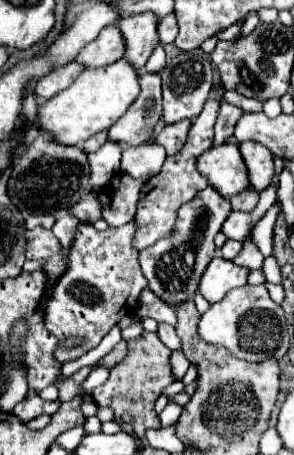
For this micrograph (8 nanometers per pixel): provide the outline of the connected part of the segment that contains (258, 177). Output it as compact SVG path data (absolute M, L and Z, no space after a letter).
M245 141L239 145L243 161L249 169L249 181L251 181L251 189L253 191L263 191L273 173L275 173L275 165L273 165L273 153L267 147L261 147L261 143L253 143L253 141Z

